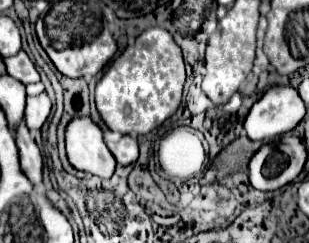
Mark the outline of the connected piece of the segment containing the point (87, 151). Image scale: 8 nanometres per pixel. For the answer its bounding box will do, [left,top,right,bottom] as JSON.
[66,115,116,177]

